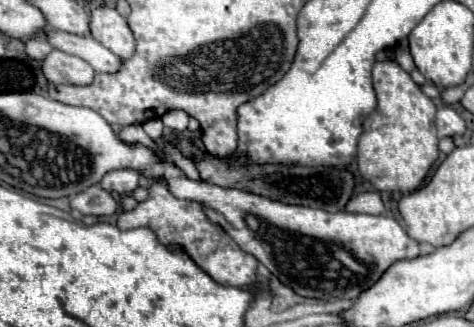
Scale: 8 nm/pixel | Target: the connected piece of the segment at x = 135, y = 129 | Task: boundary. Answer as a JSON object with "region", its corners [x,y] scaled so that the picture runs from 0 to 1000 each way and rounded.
{"region":[[[274,382],[274,388],[262,388],[253,407],[249,407],[249,419],[257,425],[257,431],[266,431],[266,437],[300,437],[300,443],[308,443],[308,450],[321,450],[321,456],[342,456],[329,431],[321,431],[304,401],[300,401],[300,388],[295,382]]]}

